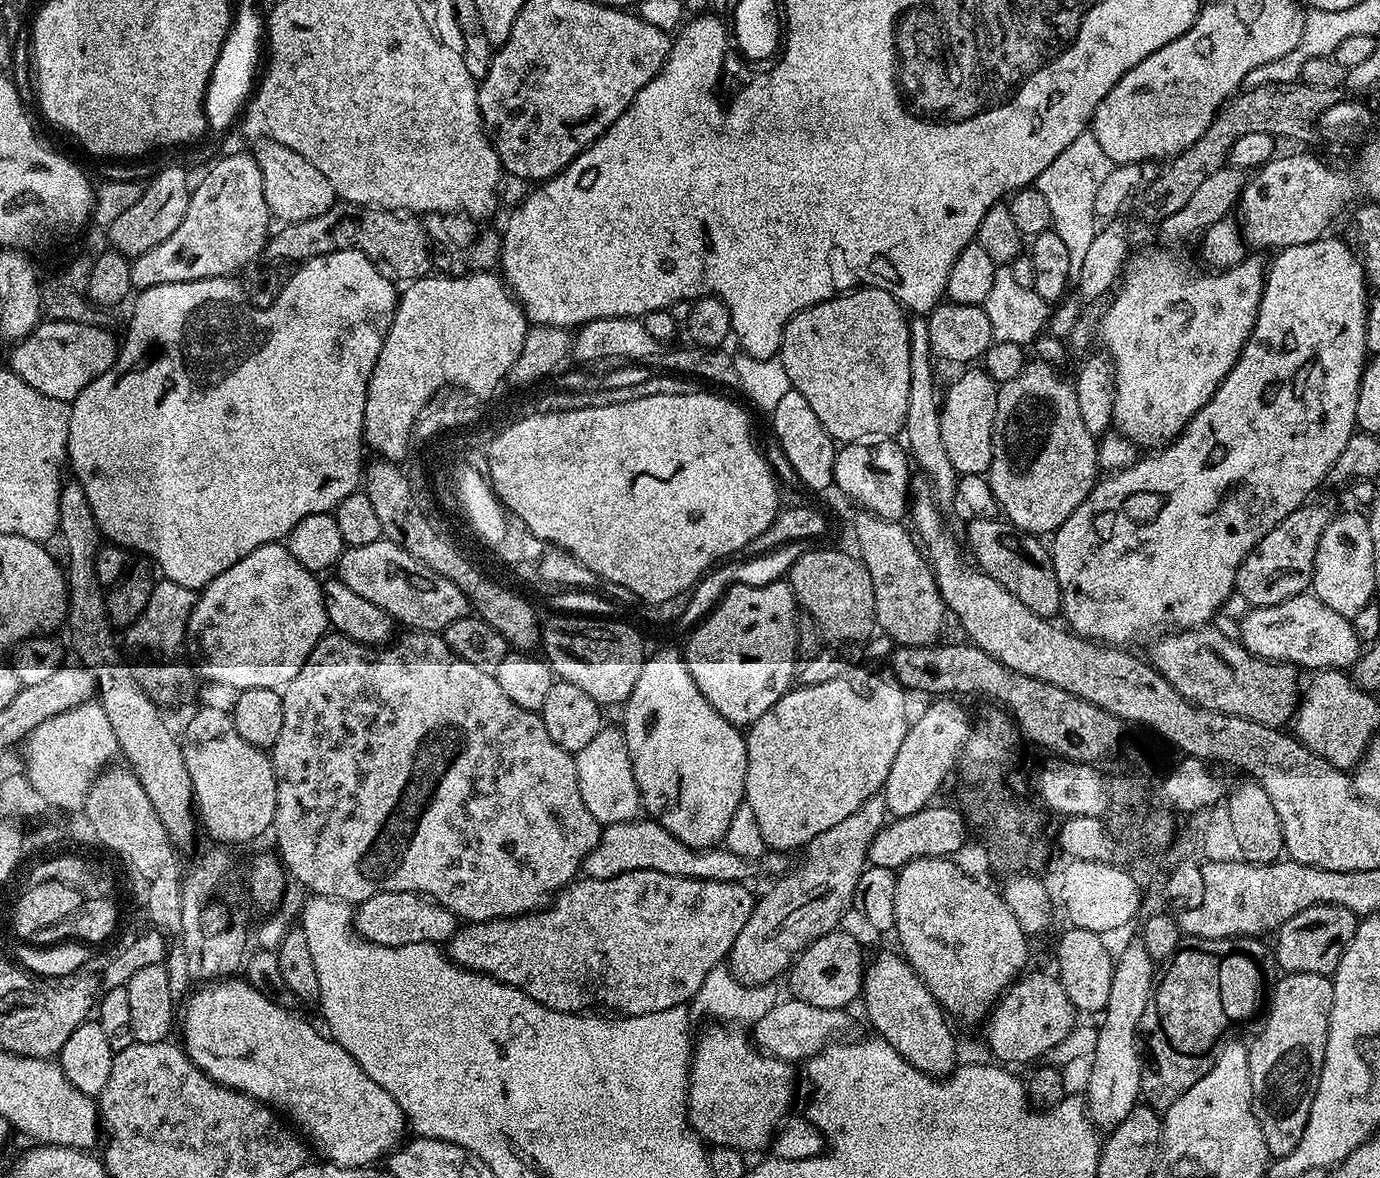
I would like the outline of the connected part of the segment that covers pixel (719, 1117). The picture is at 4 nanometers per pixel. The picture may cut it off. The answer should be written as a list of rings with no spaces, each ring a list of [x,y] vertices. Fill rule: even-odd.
[[[714,1026],[718,1028],[708,1028],[704,1033],[697,1035],[694,1040],[694,1047],[692,1050],[691,1064],[688,1070],[688,1120],[692,1123],[692,1129],[700,1137],[701,1141],[707,1142],[712,1146],[730,1146],[737,1148],[740,1152],[751,1154],[756,1152],[759,1148],[767,1149],[772,1143],[772,1137],[777,1128],[780,1127],[782,1121],[789,1115],[790,1109],[788,1107],[792,1104],[792,1099],[796,1096],[796,1076],[792,1073],[793,1065],[786,1060],[779,1060],[773,1056],[769,1056],[767,1052],[760,1051],[755,1043],[747,1035],[744,1036],[732,1026]]]

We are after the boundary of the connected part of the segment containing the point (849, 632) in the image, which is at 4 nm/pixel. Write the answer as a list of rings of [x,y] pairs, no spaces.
[[[816,546],[812,552],[803,554],[802,557],[798,558],[793,568],[789,570],[786,579],[792,588],[792,593],[796,596],[797,605],[799,605],[807,615],[814,618],[814,622],[820,627],[821,633],[823,633],[825,637],[833,636],[833,638],[836,639],[833,641],[836,642],[864,642],[877,631],[878,625],[876,623],[876,603],[874,602],[874,582],[870,582],[870,574],[866,570],[864,563],[860,561],[859,555],[852,553],[851,556],[850,553],[839,552],[836,548],[822,548],[822,546]]]

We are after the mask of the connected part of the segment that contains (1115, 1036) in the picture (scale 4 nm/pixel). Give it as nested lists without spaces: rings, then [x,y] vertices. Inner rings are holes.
[[[1142,942],[1128,944],[1121,950],[1120,956],[1115,957],[1112,969],[1112,985],[1110,986],[1110,1002],[1106,1002],[1102,1019],[1098,1024],[1098,1046],[1095,1056],[1091,1057],[1092,1069],[1088,1072],[1088,1096],[1086,1095],[1086,1107],[1088,1117],[1100,1130],[1111,1130],[1123,1122],[1132,1109],[1137,1107],[1141,1099],[1140,1094],[1140,1061],[1141,1053],[1138,1051],[1138,1025],[1142,1014],[1148,1005],[1148,999],[1152,997],[1154,977],[1157,975],[1157,965],[1146,954],[1146,946]]]

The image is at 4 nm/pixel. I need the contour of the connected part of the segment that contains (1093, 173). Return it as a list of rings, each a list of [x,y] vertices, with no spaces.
[[[1085,130],[1070,142],[1070,146],[1066,146],[1066,150],[1062,150],[1062,154],[1058,154],[1058,158],[1054,158],[1054,162],[1050,162],[1050,166],[1046,166],[1046,170],[1042,170],[1042,174],[1038,174],[1034,187],[1050,205],[1050,218],[1064,224],[1064,220],[1068,220],[1068,208],[1072,208],[1072,212],[1076,212],[1076,208],[1084,208],[1084,212],[1094,208],[1092,196],[1096,197],[1098,186],[1102,186],[1113,167],[1106,150],[1098,146],[1098,138],[1094,138],[1090,130]]]

